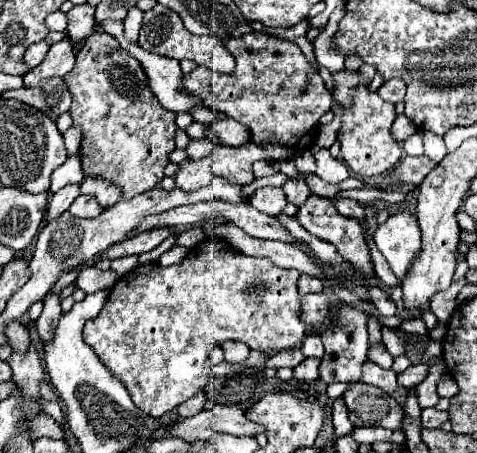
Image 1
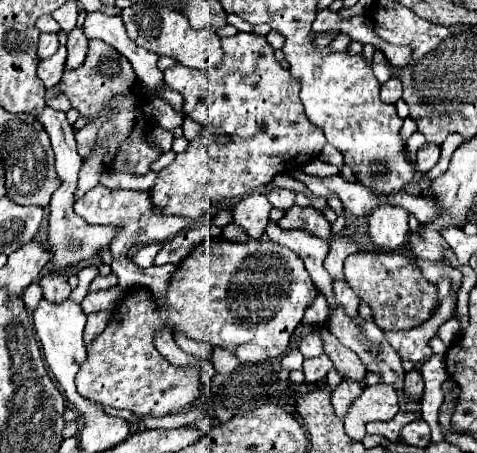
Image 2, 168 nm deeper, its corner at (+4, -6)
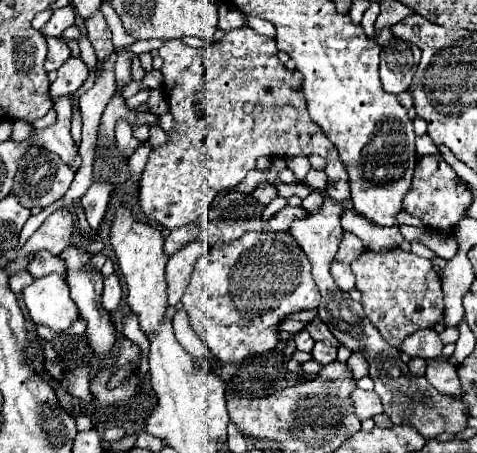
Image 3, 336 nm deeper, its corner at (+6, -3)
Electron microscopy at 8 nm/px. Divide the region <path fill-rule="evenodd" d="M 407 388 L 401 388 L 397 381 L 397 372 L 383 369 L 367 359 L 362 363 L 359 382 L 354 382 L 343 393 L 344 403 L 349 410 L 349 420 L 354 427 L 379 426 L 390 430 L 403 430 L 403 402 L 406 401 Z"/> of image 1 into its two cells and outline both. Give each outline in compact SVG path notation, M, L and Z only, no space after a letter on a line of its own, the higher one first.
M367 359L362 363L361 383L380 389L385 395L390 395L399 404L406 401L407 388L401 388L397 381L397 372L393 369L383 369Z
M360 381L354 382L342 397L354 427L379 426L384 429L403 430L402 405L380 389Z

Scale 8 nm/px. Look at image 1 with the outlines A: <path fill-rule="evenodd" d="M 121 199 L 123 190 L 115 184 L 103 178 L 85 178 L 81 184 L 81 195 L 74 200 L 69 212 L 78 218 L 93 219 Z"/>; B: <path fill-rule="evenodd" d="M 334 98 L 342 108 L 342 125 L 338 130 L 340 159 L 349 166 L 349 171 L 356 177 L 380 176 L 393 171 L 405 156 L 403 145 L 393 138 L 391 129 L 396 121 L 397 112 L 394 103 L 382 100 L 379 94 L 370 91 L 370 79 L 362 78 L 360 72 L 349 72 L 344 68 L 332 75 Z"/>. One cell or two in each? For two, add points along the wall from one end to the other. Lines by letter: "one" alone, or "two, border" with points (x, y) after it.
A: two, border (81, 195), (90, 194), (106, 207)
B: one

